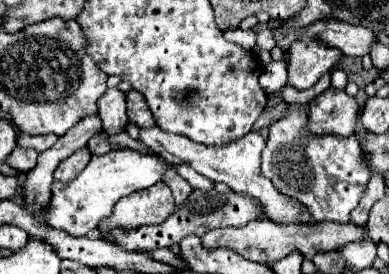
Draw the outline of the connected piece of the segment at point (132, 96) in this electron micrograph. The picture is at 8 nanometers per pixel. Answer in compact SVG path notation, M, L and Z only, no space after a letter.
M137 90L127 92L127 116L129 116L129 120L135 122L137 126L149 128L149 126L155 124L155 118L153 118L153 114L151 114L151 110L149 110L145 98L143 98L141 92L137 92Z

